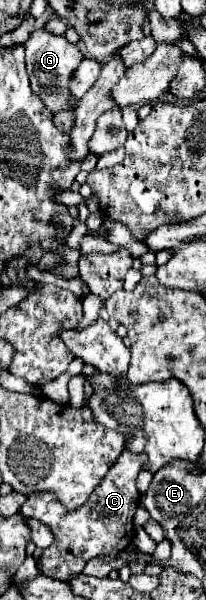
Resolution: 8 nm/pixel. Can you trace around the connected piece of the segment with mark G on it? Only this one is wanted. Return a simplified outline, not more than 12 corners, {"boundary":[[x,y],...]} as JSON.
{"boundary":[[34,30],[26,68],[50,112],[74,112],[80,48]]}

